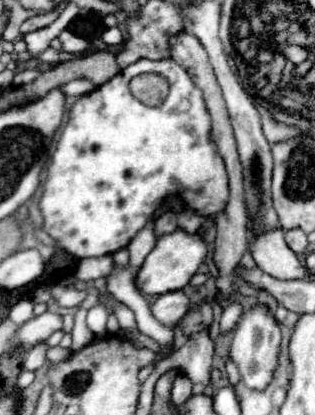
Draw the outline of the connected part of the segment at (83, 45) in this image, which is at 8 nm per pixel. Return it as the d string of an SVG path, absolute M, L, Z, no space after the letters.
M62 30L60 36L58 36L58 40L62 42L62 50L64 50L64 52L82 52L82 50L86 50L88 44L90 44L88 40L72 34L70 30Z

